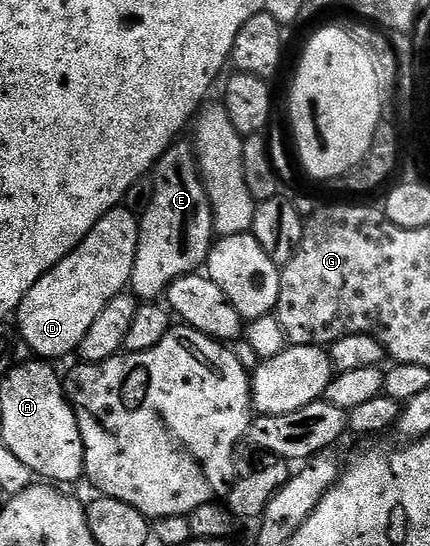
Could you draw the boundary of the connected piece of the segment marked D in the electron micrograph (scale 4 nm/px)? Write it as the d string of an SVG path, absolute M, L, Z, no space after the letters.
M115 207L88 231L85 239L55 269L49 269L24 295L18 305L16 329L26 340L31 354L42 359L66 357L77 350L88 335L88 327L96 323L96 315L108 307L117 293L129 286L132 267L136 263L139 218L131 209Z

